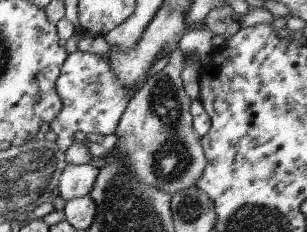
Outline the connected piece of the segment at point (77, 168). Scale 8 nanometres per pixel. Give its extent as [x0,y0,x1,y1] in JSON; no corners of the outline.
[57,163,99,202]

